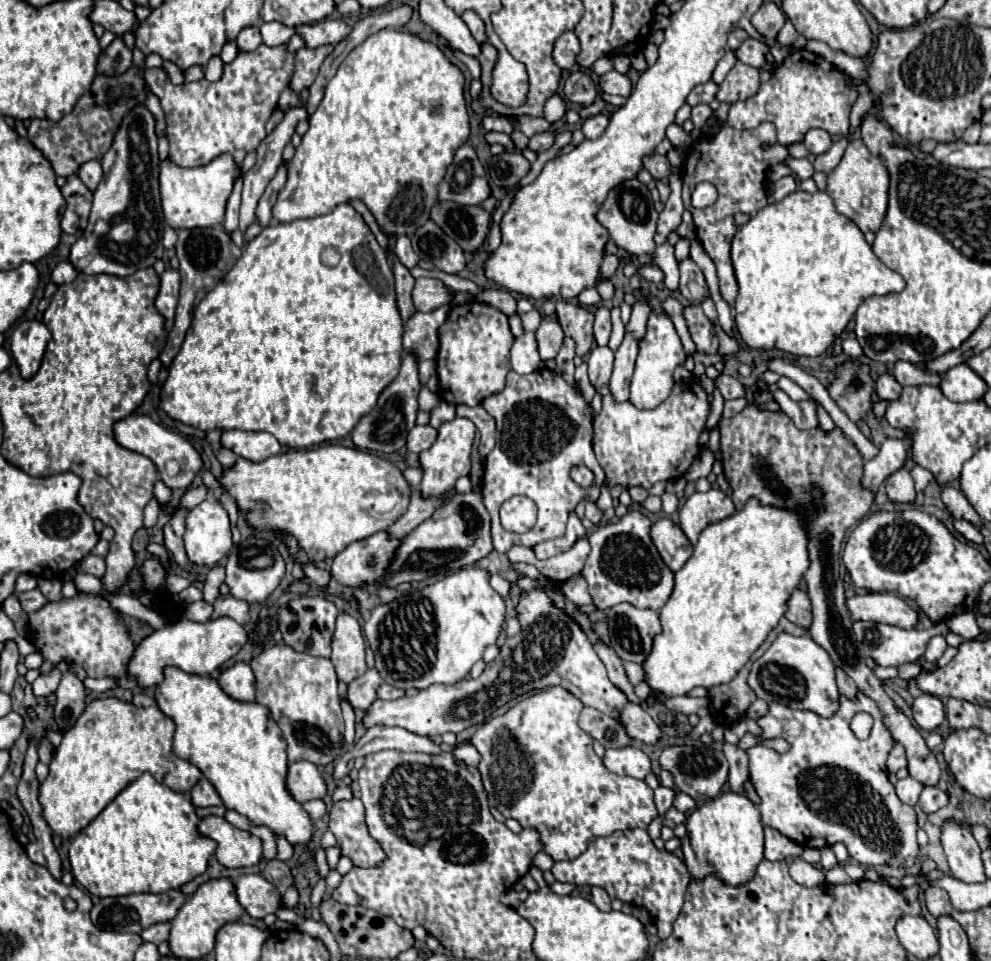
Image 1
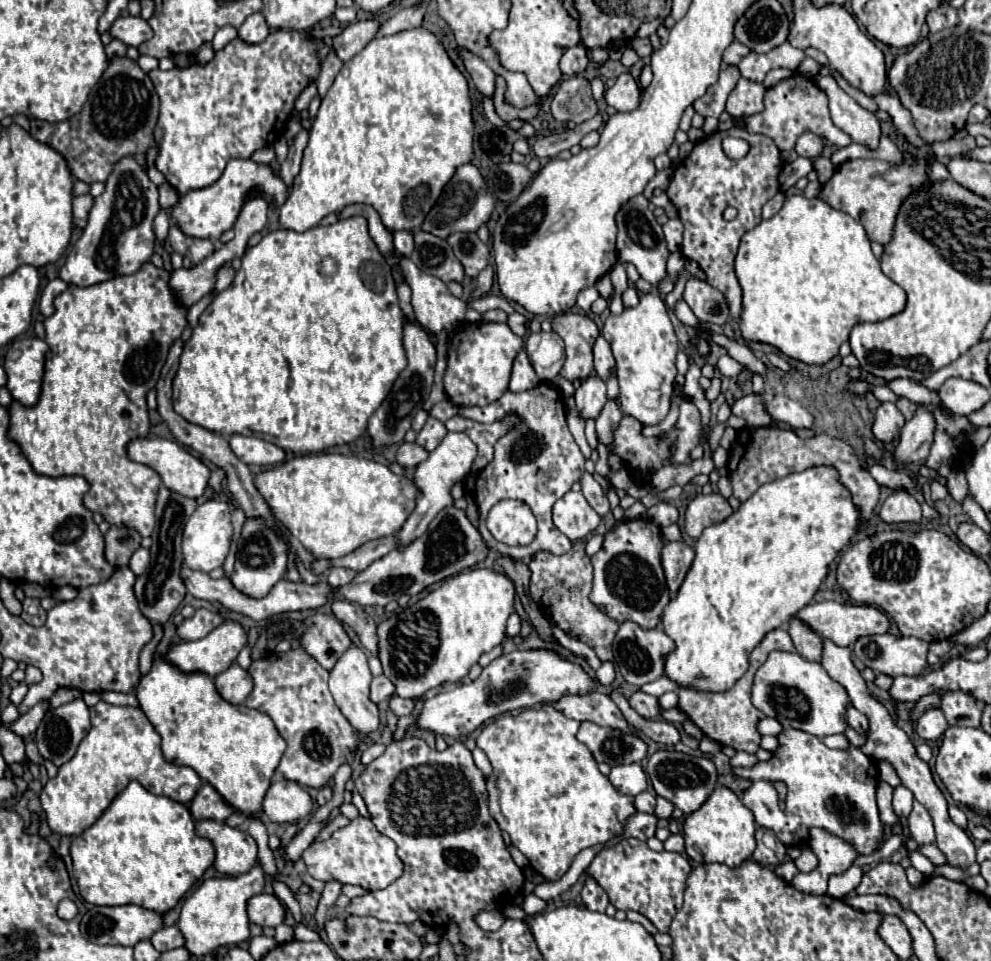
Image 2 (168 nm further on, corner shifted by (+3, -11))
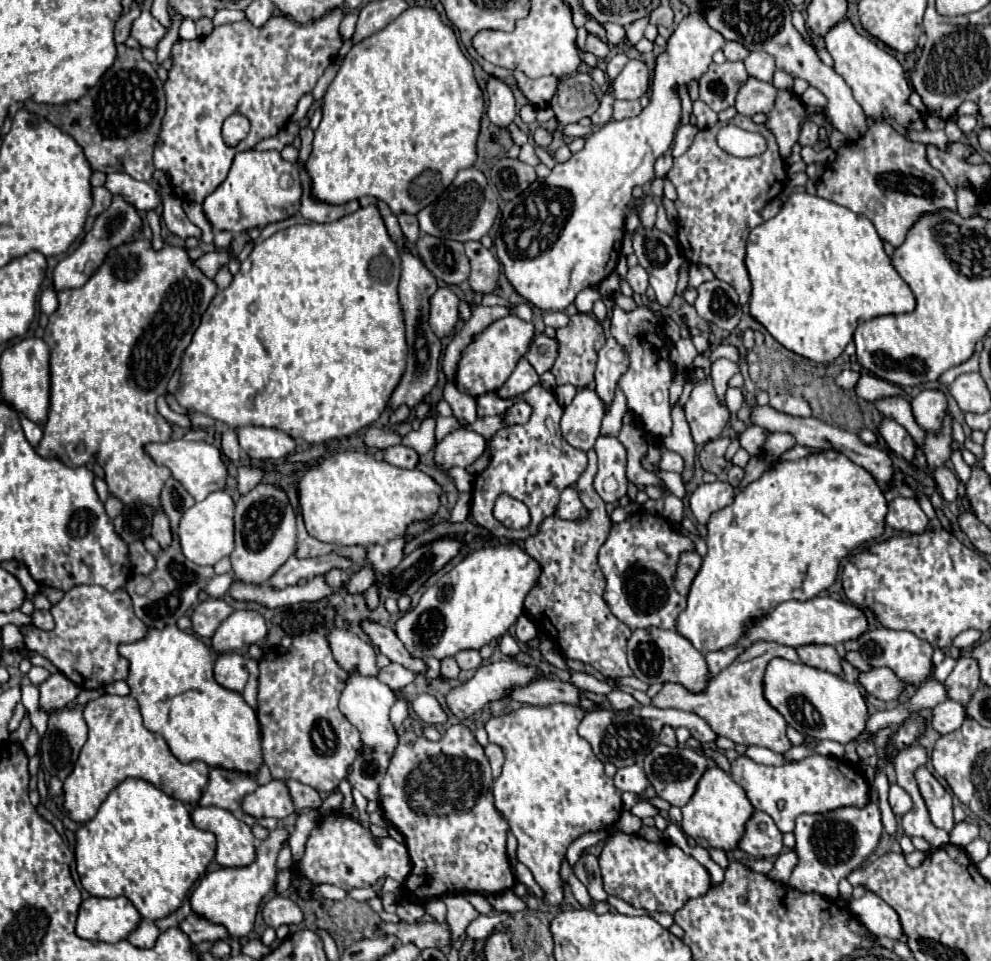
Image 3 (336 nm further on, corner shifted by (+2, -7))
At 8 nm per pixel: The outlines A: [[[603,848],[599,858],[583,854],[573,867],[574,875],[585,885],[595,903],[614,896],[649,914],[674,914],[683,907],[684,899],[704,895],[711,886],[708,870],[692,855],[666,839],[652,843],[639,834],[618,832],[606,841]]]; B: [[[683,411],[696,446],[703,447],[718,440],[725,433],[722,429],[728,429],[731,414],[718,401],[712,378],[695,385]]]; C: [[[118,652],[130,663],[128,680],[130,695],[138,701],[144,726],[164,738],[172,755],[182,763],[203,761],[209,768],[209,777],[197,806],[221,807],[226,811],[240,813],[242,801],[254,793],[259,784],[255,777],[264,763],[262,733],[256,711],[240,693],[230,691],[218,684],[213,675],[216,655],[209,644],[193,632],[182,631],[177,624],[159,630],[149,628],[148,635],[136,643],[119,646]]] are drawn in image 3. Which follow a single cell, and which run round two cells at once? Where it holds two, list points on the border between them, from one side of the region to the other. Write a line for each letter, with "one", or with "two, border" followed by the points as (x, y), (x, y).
A: two, border (599, 858), (598, 866), (602, 877), (602, 884), (608, 896)
B: one
C: two, border (209, 768), (219, 767), (234, 770), (254, 778)

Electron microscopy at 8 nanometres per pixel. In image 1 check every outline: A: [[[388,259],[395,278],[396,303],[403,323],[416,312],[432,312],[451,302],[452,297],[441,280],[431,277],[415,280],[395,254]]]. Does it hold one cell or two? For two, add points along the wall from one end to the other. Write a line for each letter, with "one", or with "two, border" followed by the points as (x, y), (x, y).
A: two, border (415, 280), (410, 296), (413, 307), (417, 311)

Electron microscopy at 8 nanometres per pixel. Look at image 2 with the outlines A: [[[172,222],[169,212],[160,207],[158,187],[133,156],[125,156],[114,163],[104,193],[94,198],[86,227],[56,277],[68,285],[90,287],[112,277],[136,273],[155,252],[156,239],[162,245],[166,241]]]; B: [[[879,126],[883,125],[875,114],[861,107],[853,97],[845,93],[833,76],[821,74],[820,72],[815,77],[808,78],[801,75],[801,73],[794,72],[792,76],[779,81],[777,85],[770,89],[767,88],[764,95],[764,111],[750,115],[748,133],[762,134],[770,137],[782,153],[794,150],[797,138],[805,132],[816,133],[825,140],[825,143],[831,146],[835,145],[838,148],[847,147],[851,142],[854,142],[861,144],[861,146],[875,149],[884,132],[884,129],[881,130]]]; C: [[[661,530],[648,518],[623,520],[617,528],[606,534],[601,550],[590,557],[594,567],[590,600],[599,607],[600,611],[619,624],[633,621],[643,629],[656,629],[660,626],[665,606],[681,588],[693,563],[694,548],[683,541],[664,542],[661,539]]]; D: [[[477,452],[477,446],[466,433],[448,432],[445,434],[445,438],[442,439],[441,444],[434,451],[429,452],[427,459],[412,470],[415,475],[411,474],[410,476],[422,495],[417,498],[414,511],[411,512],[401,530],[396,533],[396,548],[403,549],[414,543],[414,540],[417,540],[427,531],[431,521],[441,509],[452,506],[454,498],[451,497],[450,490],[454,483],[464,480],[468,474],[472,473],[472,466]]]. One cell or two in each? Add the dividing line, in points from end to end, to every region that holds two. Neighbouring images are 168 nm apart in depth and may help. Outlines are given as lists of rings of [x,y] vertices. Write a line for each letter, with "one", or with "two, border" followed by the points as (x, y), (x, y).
A: two, border (161, 210), (152, 220), (152, 231), (156, 238)
B: two, border (812, 78), (824, 92), (830, 119), (852, 141)
C: two, border (664, 542), (660, 558), (665, 584), (671, 596)
D: one

